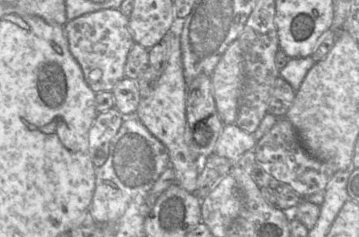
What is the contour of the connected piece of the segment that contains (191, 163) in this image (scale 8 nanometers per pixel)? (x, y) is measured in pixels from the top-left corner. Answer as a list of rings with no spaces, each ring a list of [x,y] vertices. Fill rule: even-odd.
[[[169,29],[162,41],[165,42],[168,49],[167,66],[151,95],[140,99],[135,114],[150,133],[166,147],[170,167],[175,172],[177,184],[186,191],[193,193],[197,188],[197,178],[201,172],[201,161],[206,157],[194,155],[185,141],[187,83],[184,77],[180,35],[176,35]]]

